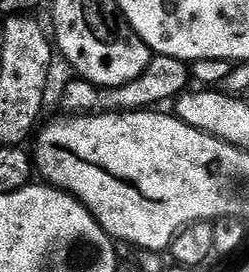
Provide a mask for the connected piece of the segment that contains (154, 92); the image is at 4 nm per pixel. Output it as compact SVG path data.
M152 56L149 67L140 77L133 79L133 83L122 85L116 89L105 89L82 79L74 79L67 85L63 93L64 110L75 115L94 115L100 111L147 111L152 107L159 107L162 101L168 103L188 92L193 81L193 69L180 57Z

